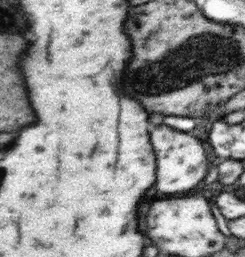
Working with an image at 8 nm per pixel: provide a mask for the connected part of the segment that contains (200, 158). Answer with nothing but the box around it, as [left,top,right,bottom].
[151,126,207,194]

